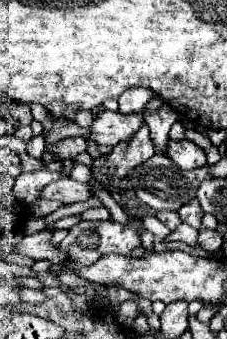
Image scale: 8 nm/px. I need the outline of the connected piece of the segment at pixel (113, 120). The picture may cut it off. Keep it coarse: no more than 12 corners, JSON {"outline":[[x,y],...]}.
{"outline":[[152,97],[138,113],[102,111],[94,117],[90,139],[114,147],[128,143],[144,115],[158,111]]}

